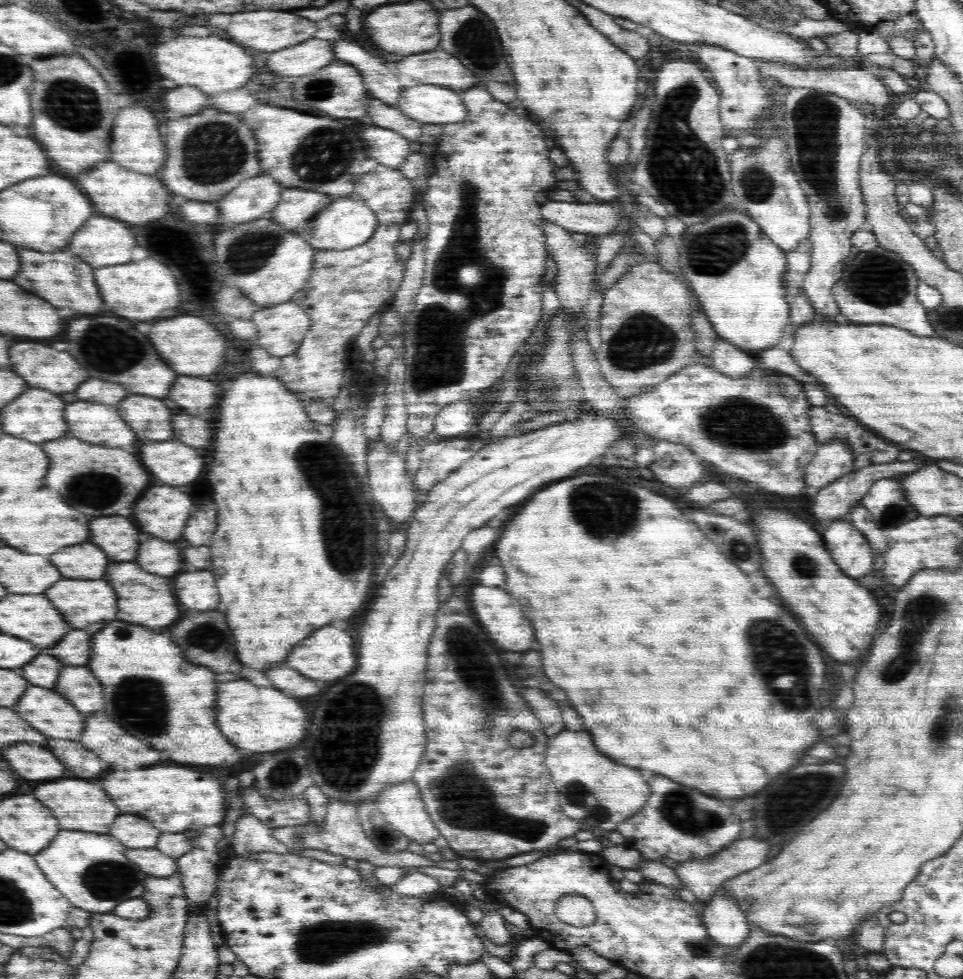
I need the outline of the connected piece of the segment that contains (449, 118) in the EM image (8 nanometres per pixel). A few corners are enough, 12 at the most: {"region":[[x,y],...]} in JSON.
{"region":[[431,84],[404,87],[397,107],[424,124],[468,116],[459,91]]}

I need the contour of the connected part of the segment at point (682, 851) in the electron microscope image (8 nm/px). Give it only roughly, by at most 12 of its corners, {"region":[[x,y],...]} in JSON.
{"region":[[652,778],[616,830],[648,860],[718,854],[742,834],[718,798]]}

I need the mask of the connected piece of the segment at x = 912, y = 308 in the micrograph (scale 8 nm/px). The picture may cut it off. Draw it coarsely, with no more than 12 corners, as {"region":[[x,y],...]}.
{"region":[[855,251],[832,292],[843,321],[936,337],[897,253]]}

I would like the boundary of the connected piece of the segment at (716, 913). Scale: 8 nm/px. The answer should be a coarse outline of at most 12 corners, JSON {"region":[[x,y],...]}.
{"region":[[721,888],[702,911],[712,941],[735,949],[751,932]]}

